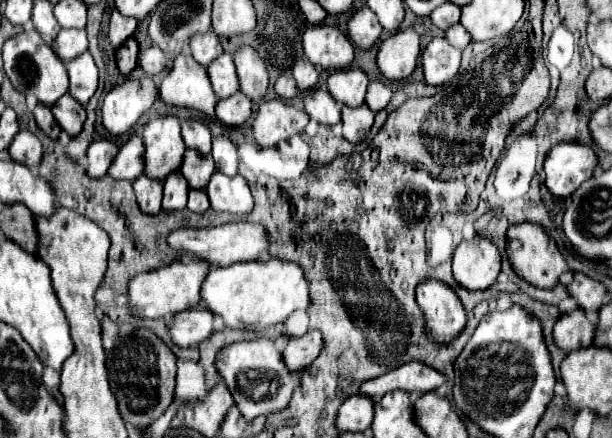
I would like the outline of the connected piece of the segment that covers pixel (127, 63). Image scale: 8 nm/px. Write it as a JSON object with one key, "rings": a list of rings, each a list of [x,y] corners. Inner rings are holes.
{"rings":[[[130,37],[128,41],[124,41],[124,45],[116,49],[116,65],[120,73],[128,77],[130,71],[136,67],[136,61],[138,61],[138,43]]]}

